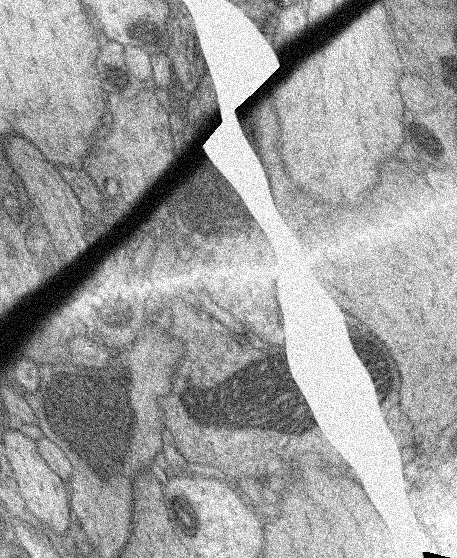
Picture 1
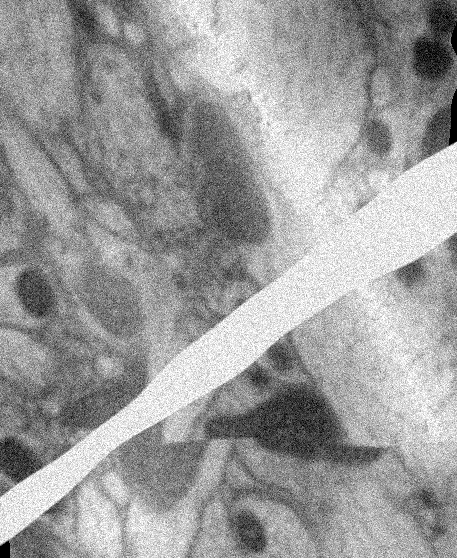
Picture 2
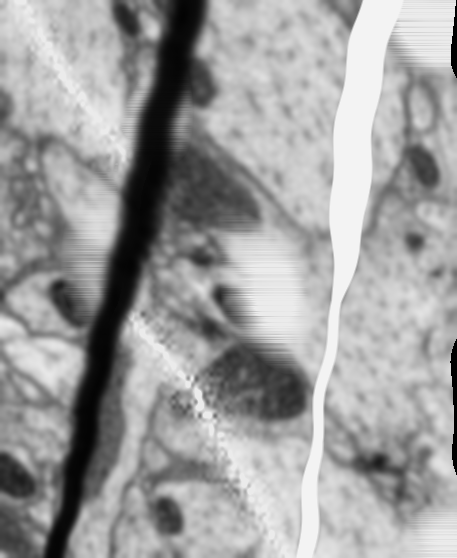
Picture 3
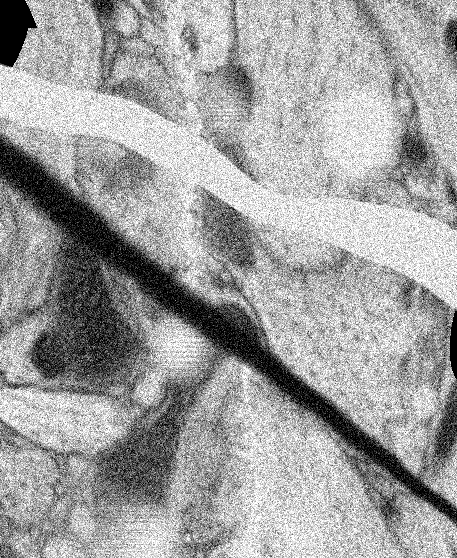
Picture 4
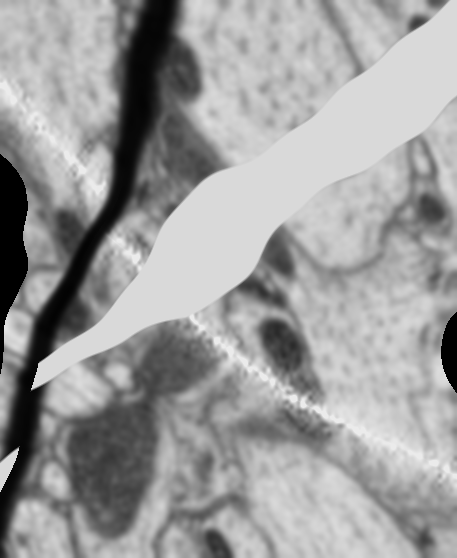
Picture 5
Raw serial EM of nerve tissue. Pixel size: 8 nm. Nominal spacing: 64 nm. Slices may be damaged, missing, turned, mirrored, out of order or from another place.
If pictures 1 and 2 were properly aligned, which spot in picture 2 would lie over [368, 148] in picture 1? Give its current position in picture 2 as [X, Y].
[328, 152]

